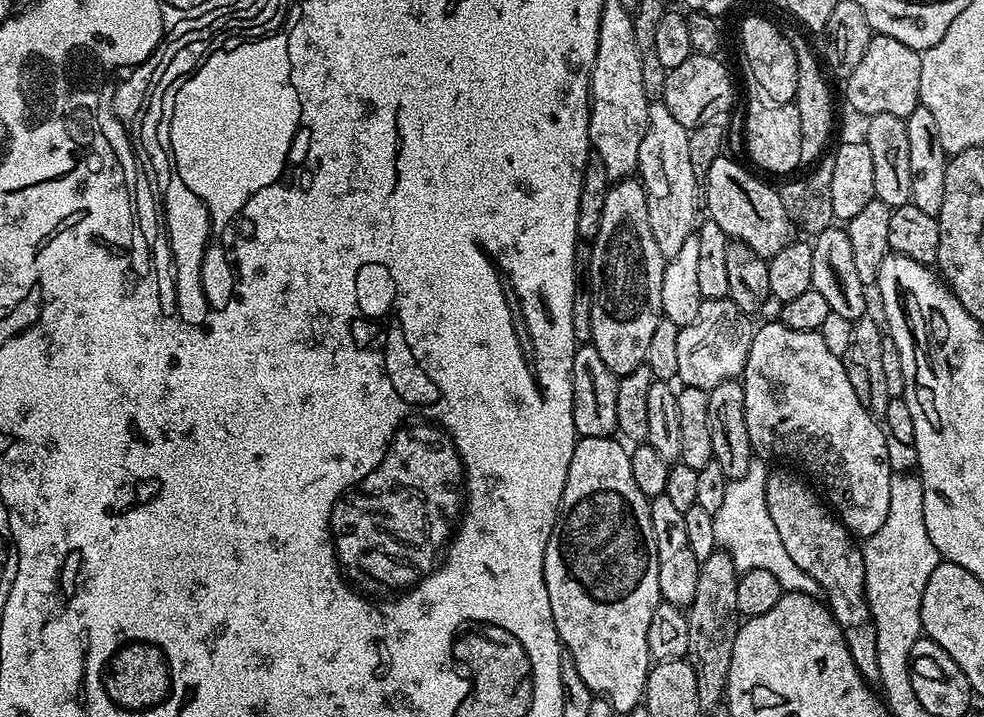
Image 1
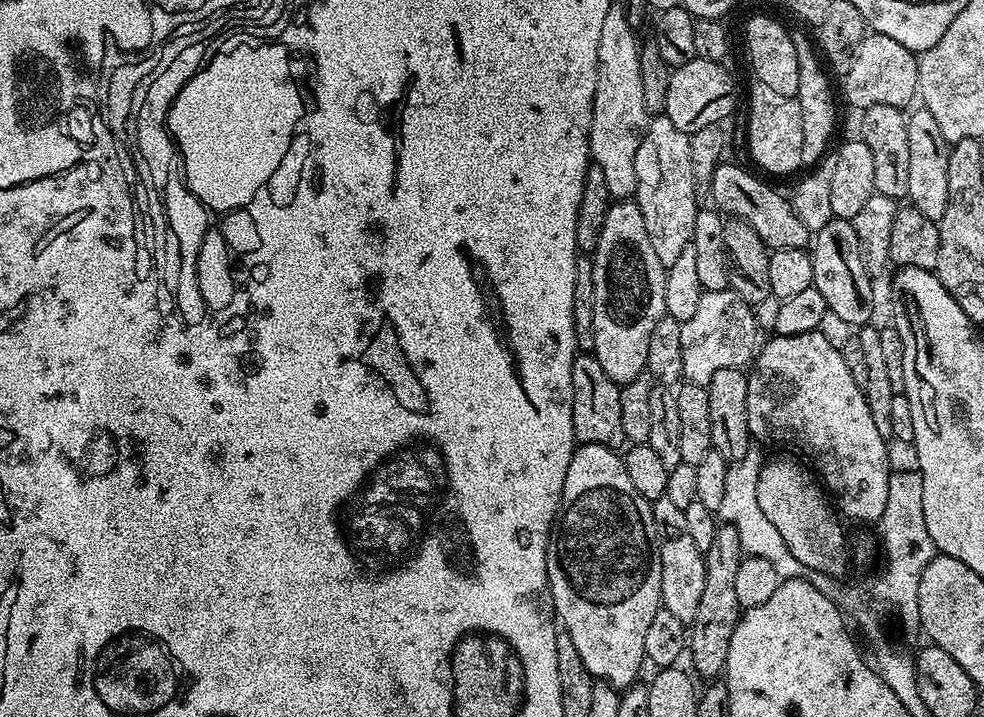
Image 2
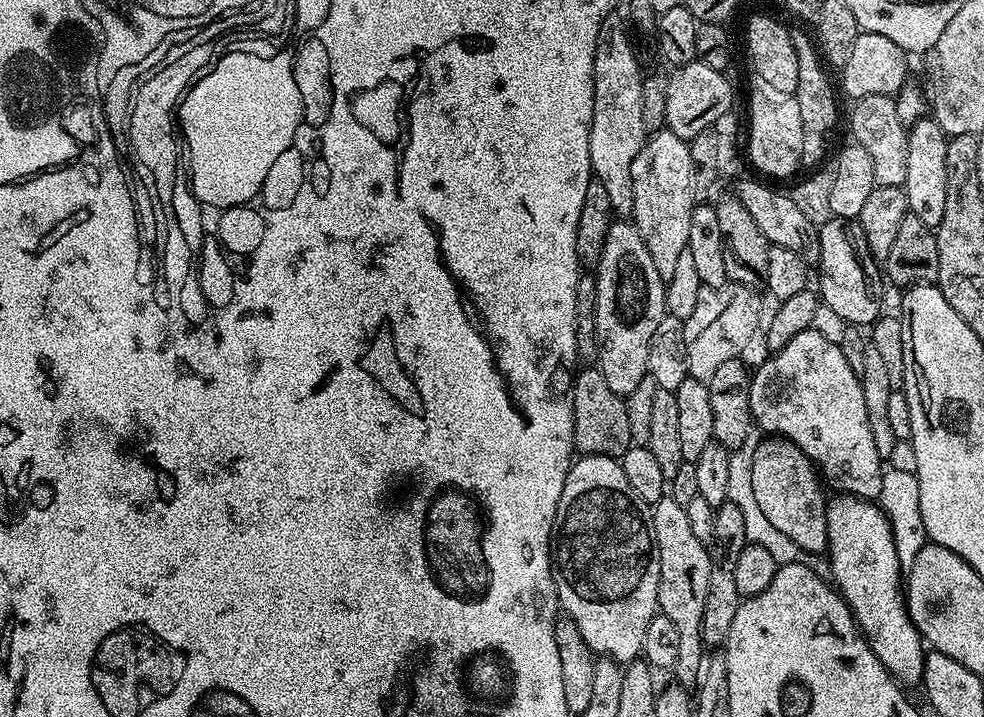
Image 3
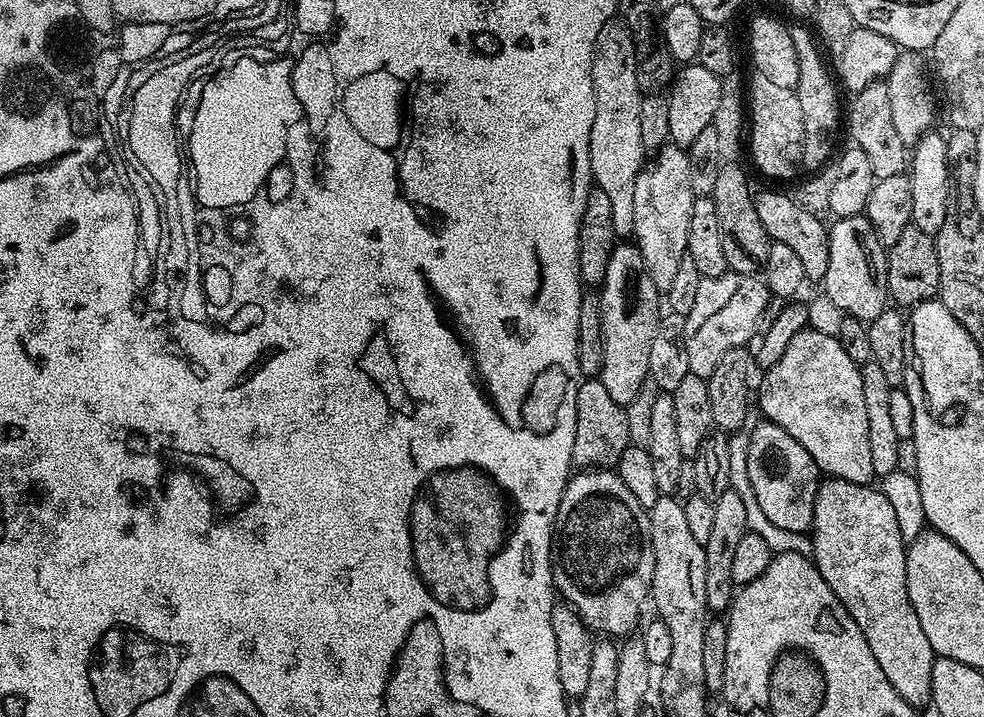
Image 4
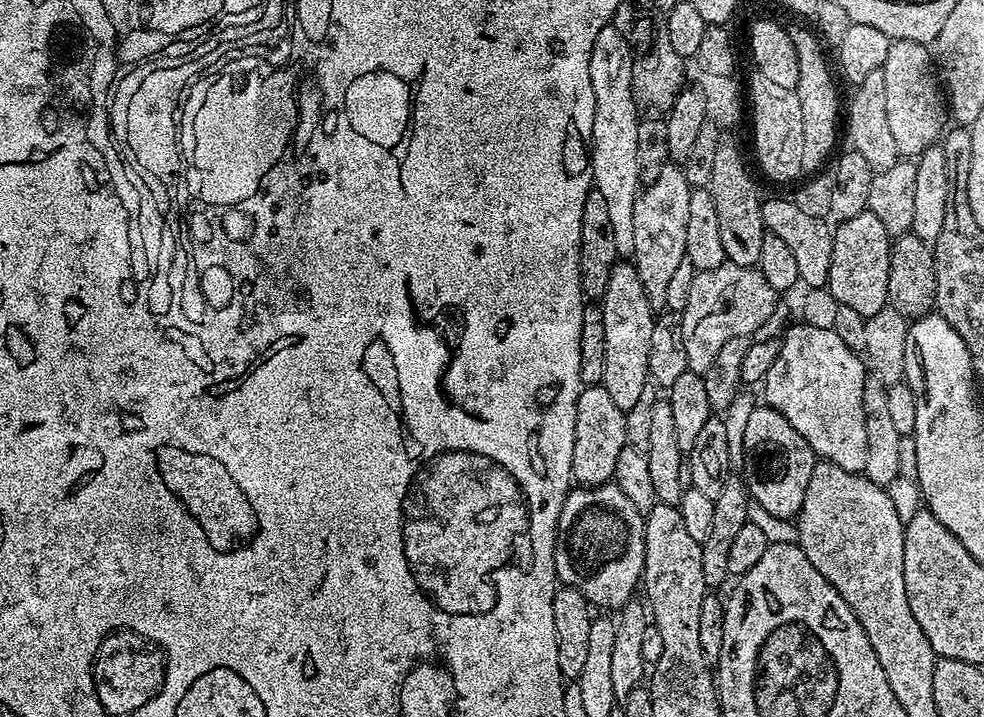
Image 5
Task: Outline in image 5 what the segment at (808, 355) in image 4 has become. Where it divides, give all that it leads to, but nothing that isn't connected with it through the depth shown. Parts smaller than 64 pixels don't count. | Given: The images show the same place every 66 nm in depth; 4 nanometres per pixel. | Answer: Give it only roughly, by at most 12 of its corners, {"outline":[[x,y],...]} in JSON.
{"outline":[[833,328],[783,333],[767,407],[821,461],[866,470],[865,361]]}

